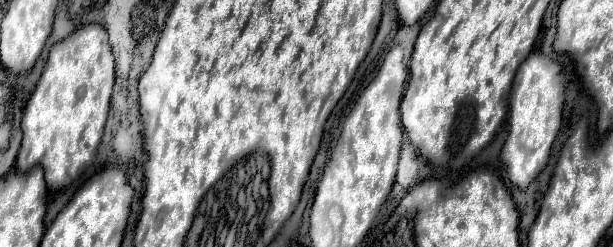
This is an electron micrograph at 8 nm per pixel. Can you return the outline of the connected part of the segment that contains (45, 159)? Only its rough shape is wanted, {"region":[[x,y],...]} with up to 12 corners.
{"region":[[100,24],[50,48],[18,172],[52,192],[96,156],[114,86]]}

